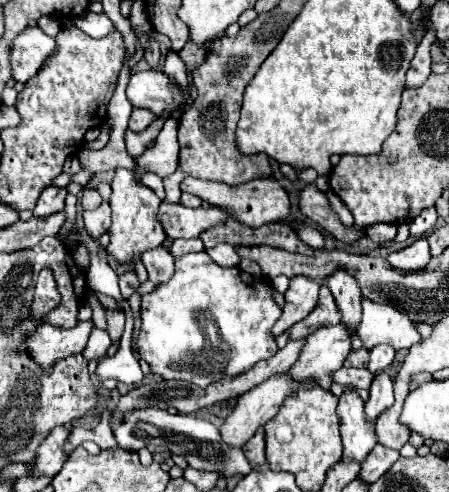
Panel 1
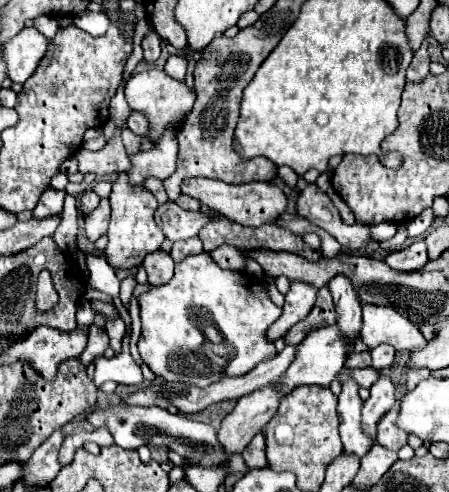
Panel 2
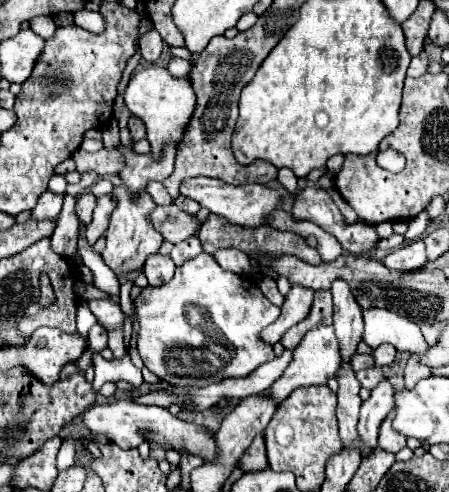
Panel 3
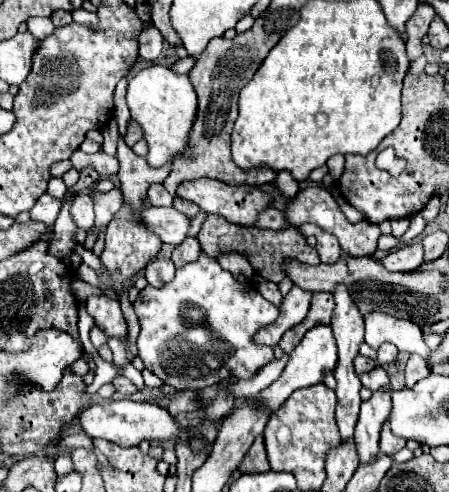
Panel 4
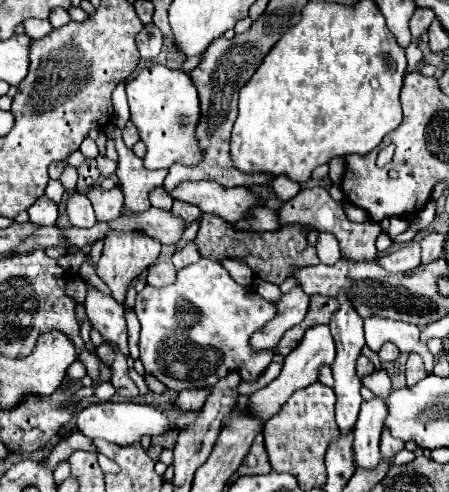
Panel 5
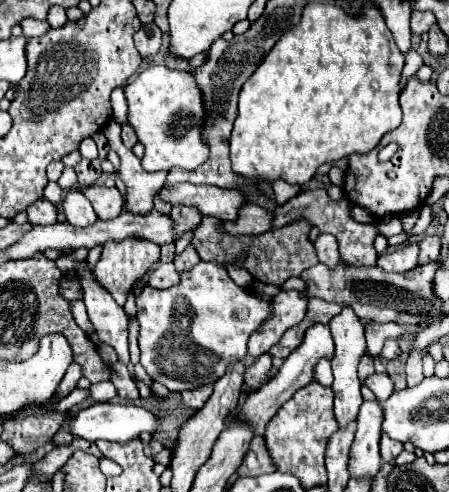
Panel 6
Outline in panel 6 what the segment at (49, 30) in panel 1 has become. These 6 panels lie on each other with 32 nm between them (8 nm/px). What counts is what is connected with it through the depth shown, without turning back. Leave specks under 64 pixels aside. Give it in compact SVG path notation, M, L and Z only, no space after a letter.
M24 18L20 20L20 26L22 26L22 32L24 36L42 36L44 32L48 32L48 22L46 20L36 20L36 18Z

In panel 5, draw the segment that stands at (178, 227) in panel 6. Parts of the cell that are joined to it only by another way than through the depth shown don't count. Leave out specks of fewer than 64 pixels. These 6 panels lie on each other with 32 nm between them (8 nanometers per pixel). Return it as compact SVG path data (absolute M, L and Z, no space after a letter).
M178 200L174 202L172 212L178 214L178 216L186 222L186 226L190 226L192 222L196 222L196 220L200 218L200 214L202 214L196 206L192 206L192 204L184 204L184 202L178 202Z

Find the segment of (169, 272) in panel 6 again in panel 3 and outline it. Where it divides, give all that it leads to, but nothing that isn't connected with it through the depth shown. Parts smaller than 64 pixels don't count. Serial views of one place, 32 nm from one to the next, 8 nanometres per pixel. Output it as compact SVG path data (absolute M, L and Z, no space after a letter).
M160 254L150 256L144 266L144 274L146 274L150 286L162 286L162 284L170 282L174 276L174 270L176 270L174 262L168 256L160 256Z

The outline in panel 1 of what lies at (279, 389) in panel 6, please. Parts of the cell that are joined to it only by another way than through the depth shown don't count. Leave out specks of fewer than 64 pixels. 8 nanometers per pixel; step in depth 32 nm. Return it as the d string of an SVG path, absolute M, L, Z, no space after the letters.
M338 326L320 328L306 338L304 352L300 352L296 364L288 370L294 382L316 382L324 390L332 386L332 372L340 370L352 342L348 340L348 330Z

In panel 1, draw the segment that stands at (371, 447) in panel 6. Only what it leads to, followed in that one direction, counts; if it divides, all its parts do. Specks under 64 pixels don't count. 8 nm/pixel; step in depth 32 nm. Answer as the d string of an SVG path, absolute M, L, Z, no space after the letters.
M384 372L376 374L376 380L370 386L370 398L364 406L364 414L366 420L370 424L376 422L376 416L380 416L380 412L384 412L386 408L390 408L394 404L394 386L392 386L392 378Z

